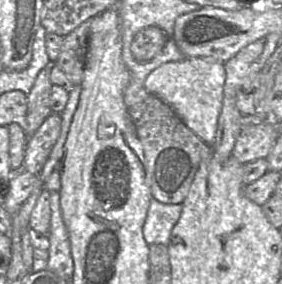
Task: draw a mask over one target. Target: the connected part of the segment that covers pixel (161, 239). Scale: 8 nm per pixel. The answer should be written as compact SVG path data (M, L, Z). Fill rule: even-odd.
M152 198L143 226L143 237L148 246L168 246L172 228L179 221L182 205L162 204Z

